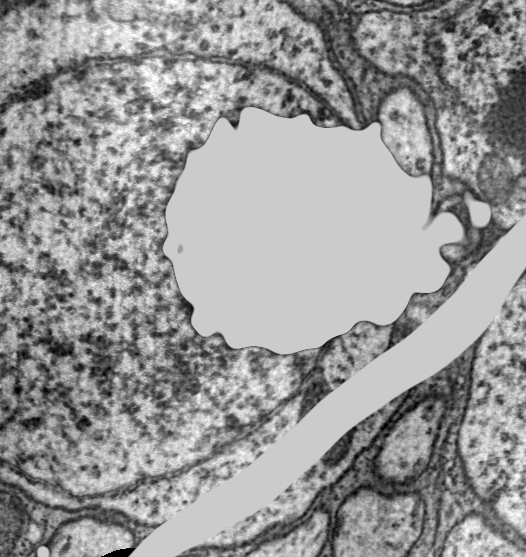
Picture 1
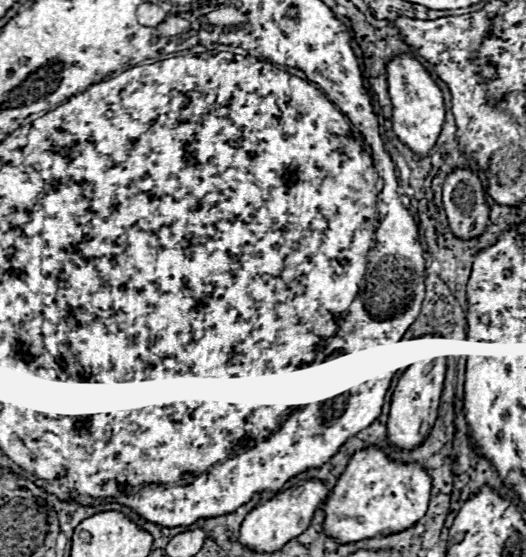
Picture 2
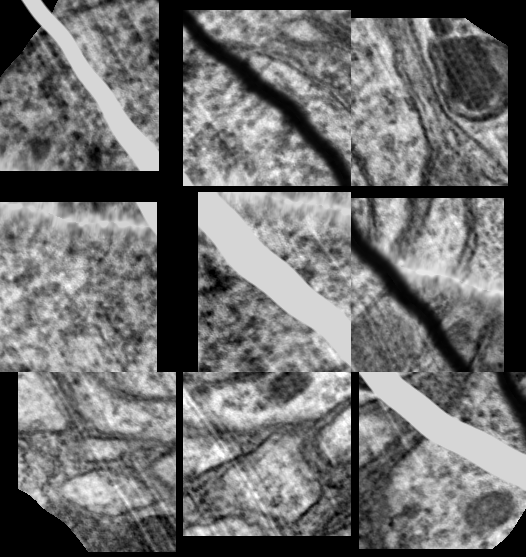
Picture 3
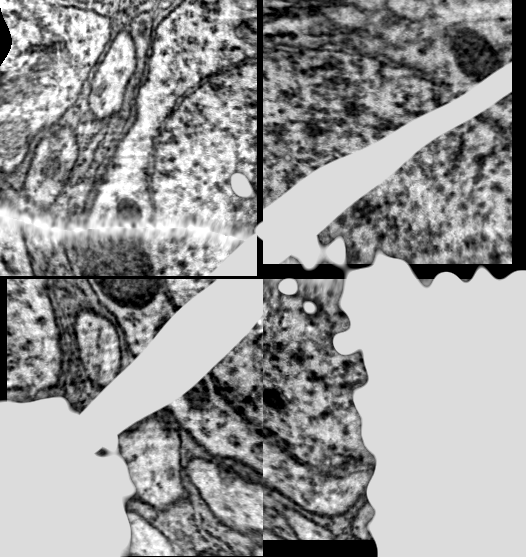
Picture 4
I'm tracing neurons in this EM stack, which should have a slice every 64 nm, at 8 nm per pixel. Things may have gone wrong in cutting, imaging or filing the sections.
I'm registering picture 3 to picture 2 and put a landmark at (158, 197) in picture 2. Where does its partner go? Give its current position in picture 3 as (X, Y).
(234, 159)

